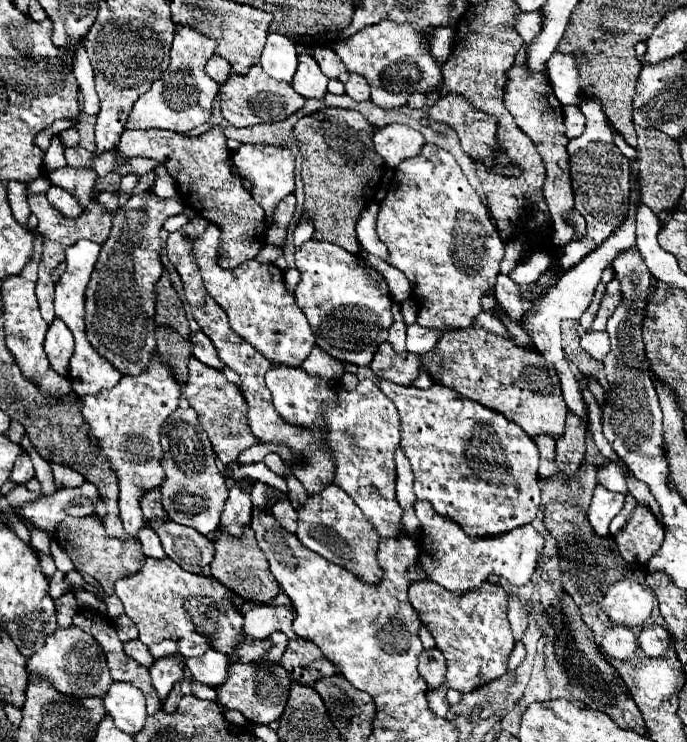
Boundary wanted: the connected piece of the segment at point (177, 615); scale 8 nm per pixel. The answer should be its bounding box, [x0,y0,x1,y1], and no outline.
[116,558,240,656]

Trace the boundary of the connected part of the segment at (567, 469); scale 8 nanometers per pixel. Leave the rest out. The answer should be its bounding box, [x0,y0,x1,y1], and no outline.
[556,412,586,482]

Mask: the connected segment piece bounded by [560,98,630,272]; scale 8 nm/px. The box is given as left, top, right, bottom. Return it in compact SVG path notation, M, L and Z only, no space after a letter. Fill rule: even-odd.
M588 98L580 104L582 114L586 116L586 130L580 138L574 138L568 142L568 154L570 154L570 172L572 172L572 188L576 198L576 210L584 216L588 224L586 238L578 242L570 242L564 248L564 254L560 258L562 272L568 272L578 262L582 262L584 256L588 256L592 250L596 250L612 232L622 226L624 218L628 216L628 200L630 200L630 160L614 146L612 142L612 128L610 122L602 110L602 104L596 98Z

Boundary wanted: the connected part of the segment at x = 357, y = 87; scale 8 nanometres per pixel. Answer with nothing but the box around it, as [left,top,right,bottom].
[346,74,370,102]

